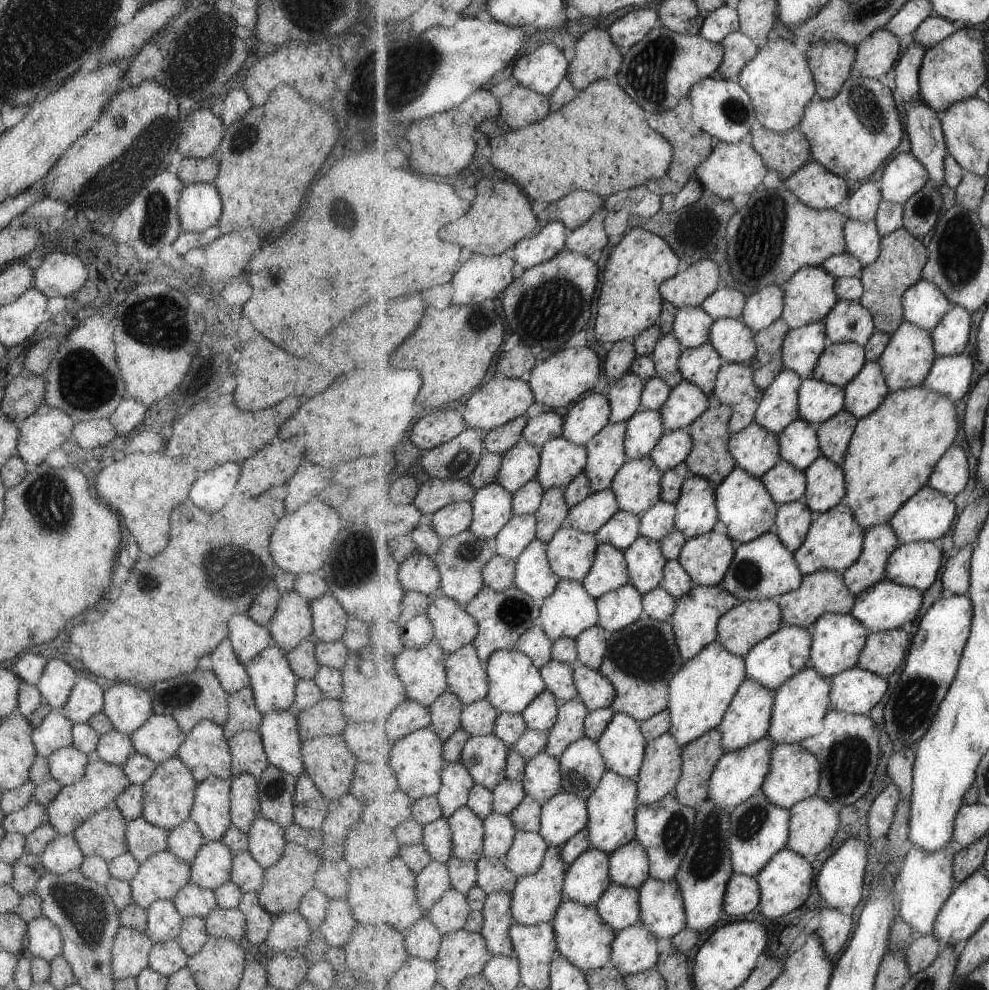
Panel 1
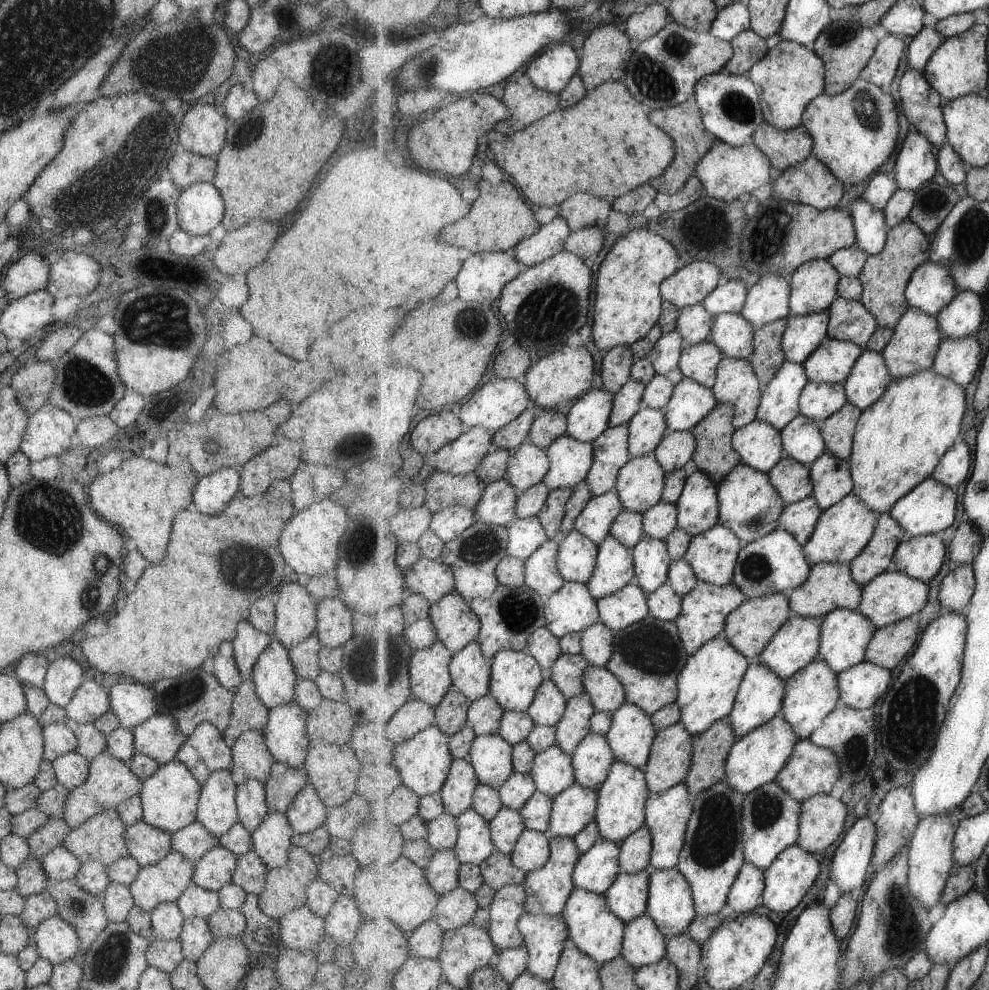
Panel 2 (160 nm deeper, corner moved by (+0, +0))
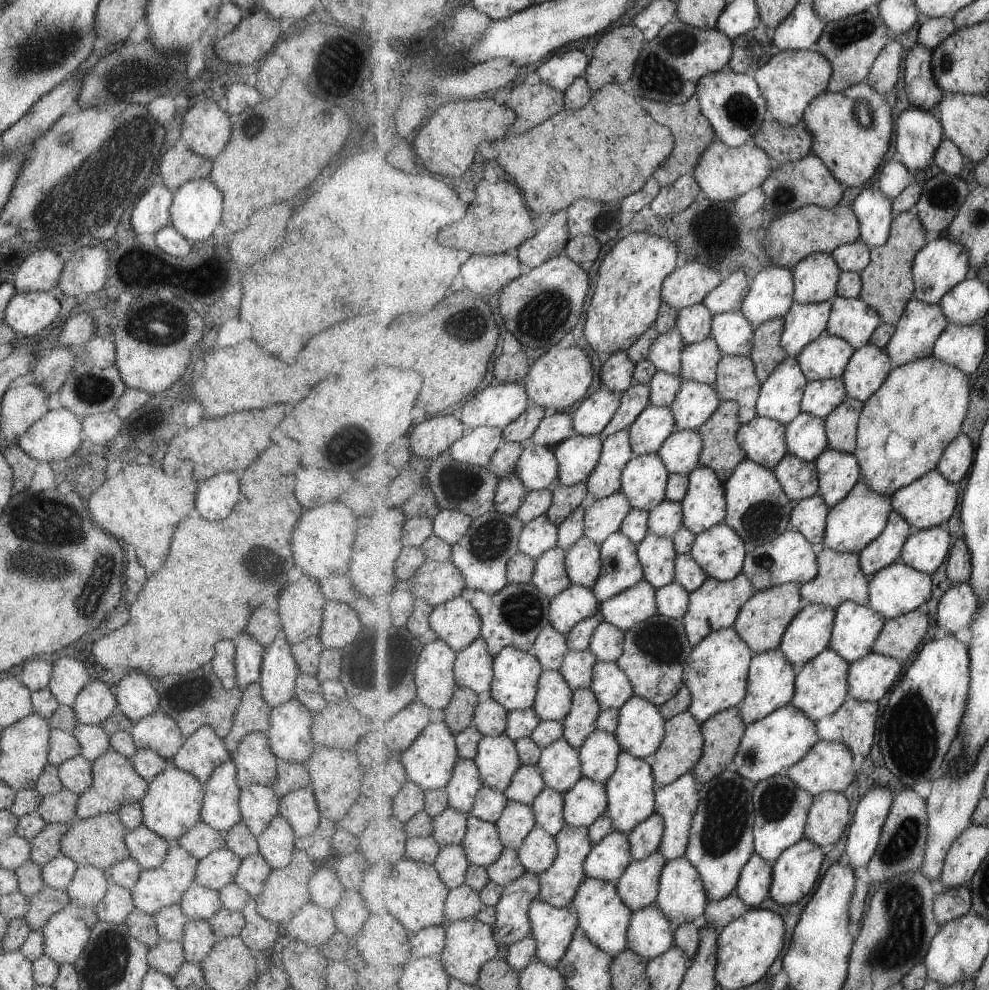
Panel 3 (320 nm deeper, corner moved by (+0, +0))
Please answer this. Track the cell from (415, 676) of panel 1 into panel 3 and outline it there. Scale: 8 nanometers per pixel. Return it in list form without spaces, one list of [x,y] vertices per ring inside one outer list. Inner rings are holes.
[[[443,639],[425,645],[415,669],[417,700],[445,712],[459,687],[454,673],[458,653]]]

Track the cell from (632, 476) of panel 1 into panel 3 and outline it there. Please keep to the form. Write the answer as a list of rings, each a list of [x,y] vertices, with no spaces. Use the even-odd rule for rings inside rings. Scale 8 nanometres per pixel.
[[[659,453],[634,456],[622,472],[622,490],[633,509],[653,510],[666,499],[670,477]]]

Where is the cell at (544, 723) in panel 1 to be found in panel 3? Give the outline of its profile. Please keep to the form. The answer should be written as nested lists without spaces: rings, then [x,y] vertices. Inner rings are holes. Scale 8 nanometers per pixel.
[[[544,670],[534,709],[542,721],[563,721],[572,709],[574,690],[561,671]]]

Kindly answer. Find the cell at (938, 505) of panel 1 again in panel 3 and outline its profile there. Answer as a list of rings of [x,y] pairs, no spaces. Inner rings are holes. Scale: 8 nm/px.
[[[933,469],[924,477],[917,479],[912,485],[898,490],[892,496],[895,511],[900,512],[915,527],[915,530],[925,530],[945,525],[947,520],[955,514],[959,500],[957,500],[957,486],[951,482],[939,469]]]

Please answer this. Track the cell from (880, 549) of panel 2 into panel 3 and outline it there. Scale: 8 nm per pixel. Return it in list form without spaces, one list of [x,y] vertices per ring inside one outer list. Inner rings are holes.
[[[894,510],[881,536],[860,552],[860,563],[864,573],[872,578],[881,569],[899,561],[904,544],[915,531],[908,519]]]

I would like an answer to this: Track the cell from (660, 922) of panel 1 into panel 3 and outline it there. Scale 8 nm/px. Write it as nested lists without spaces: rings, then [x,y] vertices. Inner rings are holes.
[[[681,857],[665,865],[660,878],[660,891],[656,905],[661,907],[666,917],[669,917],[675,930],[689,923],[698,923],[706,913],[710,901],[700,870],[689,858]]]

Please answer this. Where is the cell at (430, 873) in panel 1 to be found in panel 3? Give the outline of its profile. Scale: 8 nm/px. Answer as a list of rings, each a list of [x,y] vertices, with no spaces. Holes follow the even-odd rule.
[[[462,844],[442,846],[435,864],[443,882],[446,882],[450,889],[456,889],[466,883],[469,865],[470,862]]]

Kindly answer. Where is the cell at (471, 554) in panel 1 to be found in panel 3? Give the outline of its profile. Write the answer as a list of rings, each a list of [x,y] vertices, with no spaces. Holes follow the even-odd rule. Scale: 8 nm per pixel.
[[[491,510],[474,519],[472,528],[461,542],[452,546],[452,562],[462,570],[466,578],[466,588],[494,595],[510,583],[508,564],[520,552],[520,538],[524,526],[517,514],[505,514],[497,510]]]

